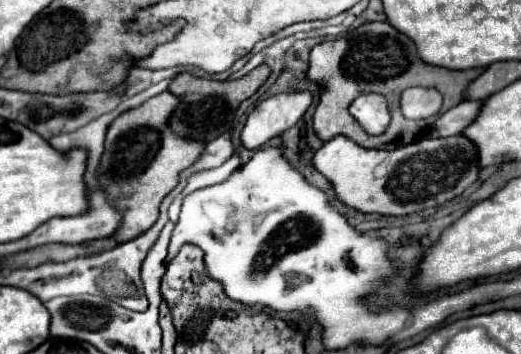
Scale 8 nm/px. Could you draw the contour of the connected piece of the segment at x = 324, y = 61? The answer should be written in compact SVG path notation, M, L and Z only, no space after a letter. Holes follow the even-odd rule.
M366 22L346 34L340 40L324 40L316 44L310 52L310 70L308 78L316 80L322 86L320 104L314 112L314 130L316 134L326 142L332 140L338 134L344 134L358 142L364 148L380 148L380 150L394 150L402 144L412 144L418 140L418 136L434 124L438 116L426 118L426 120L408 120L400 112L400 94L402 90L410 86L434 86L444 96L444 106L440 110L446 112L450 106L456 106L466 100L466 88L472 80L476 80L484 70L472 68L472 70L448 70L438 68L432 64L422 62L422 58L416 52L414 42L398 32L390 22ZM358 94L382 94L388 100L390 110L390 126L384 134L370 136L358 126L356 118L348 112L348 106Z

